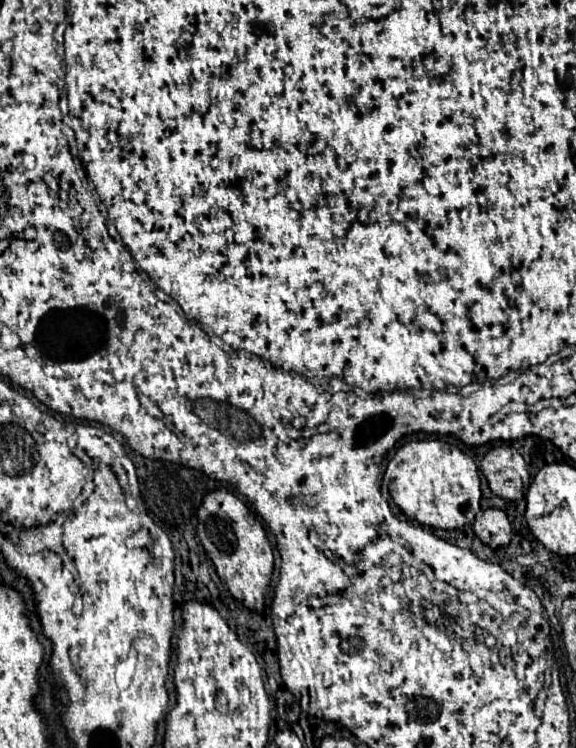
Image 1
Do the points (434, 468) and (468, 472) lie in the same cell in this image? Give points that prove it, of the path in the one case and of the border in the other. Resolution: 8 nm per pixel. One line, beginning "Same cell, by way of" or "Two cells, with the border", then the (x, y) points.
Same cell, by way of (447, 468), (464, 472)

